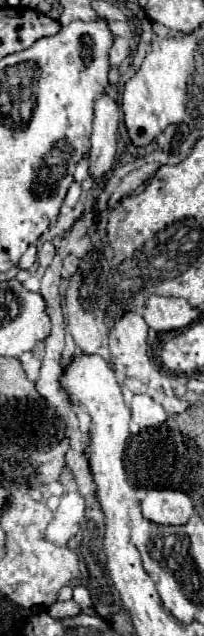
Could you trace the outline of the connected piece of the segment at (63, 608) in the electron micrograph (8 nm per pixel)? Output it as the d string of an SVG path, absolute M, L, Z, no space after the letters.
M69 600L69 602L55 602L55 604L51 604L47 608L47 614L51 618L57 618L57 620L61 620L61 618L73 618L73 616L81 614L81 606L75 604L73 600Z

